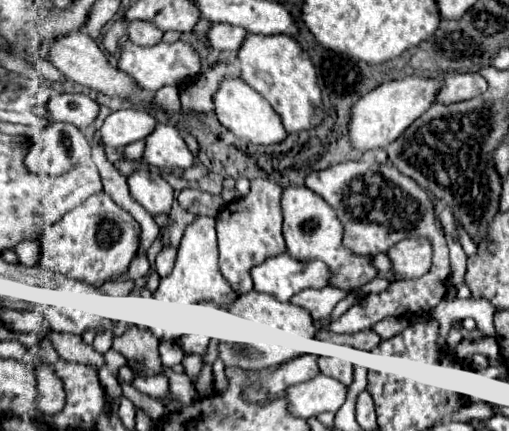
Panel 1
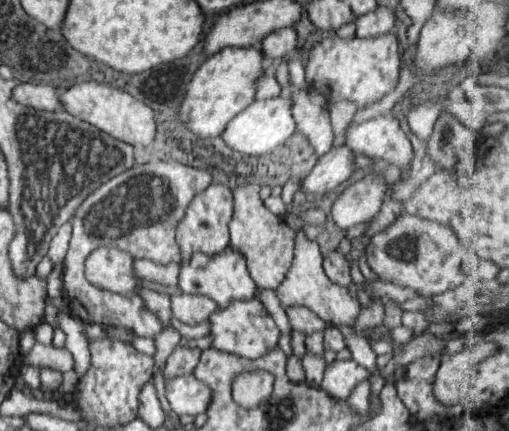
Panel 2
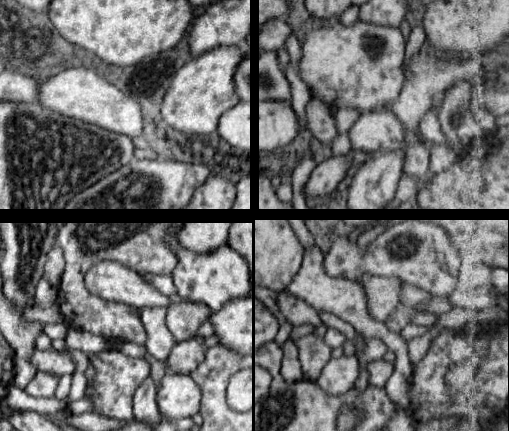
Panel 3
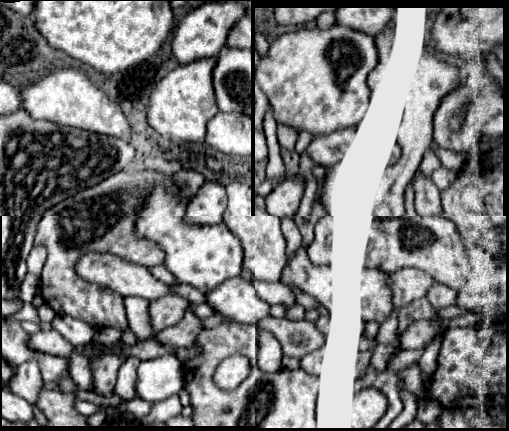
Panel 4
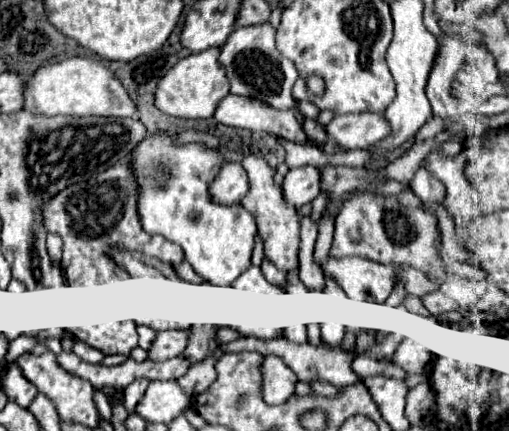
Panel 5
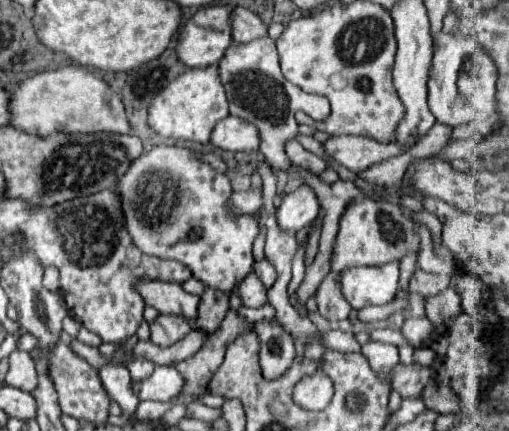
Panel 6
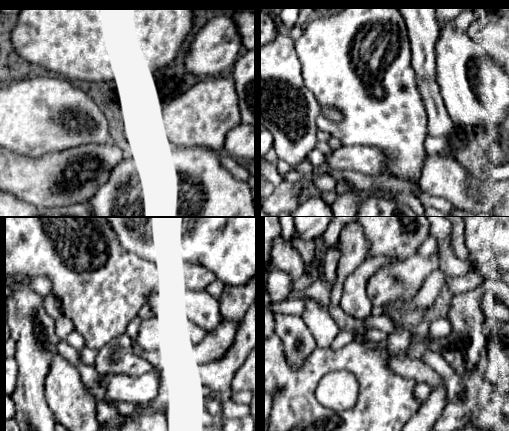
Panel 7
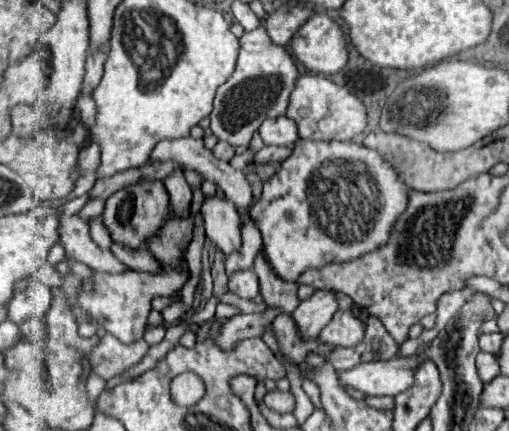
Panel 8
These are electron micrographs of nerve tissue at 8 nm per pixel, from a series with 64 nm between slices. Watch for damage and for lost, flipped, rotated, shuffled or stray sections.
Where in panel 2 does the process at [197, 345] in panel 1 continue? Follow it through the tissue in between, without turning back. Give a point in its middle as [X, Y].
[305, 321]

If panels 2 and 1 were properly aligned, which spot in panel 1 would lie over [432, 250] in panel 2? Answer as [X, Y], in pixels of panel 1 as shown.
[85, 233]

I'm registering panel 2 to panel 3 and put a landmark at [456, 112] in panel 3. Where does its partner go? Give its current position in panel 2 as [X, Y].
[449, 116]

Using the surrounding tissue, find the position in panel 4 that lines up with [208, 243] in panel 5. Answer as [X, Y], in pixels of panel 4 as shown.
[196, 249]

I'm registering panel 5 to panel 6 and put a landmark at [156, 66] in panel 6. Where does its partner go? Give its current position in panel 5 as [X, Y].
[155, 54]

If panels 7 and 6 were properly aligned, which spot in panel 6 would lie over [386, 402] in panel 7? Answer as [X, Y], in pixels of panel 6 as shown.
[364, 403]

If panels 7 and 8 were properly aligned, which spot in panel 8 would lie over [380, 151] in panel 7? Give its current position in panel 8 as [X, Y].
[147, 141]

